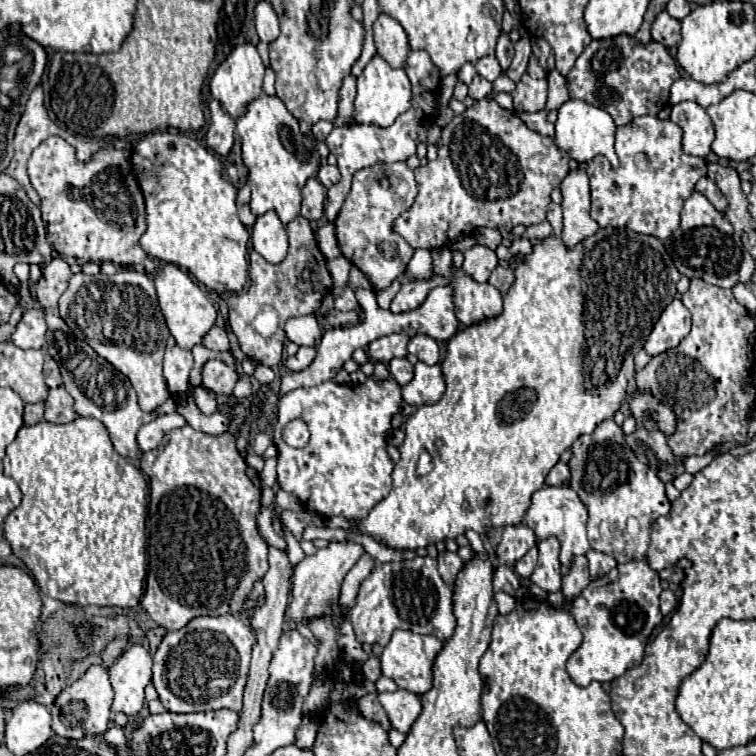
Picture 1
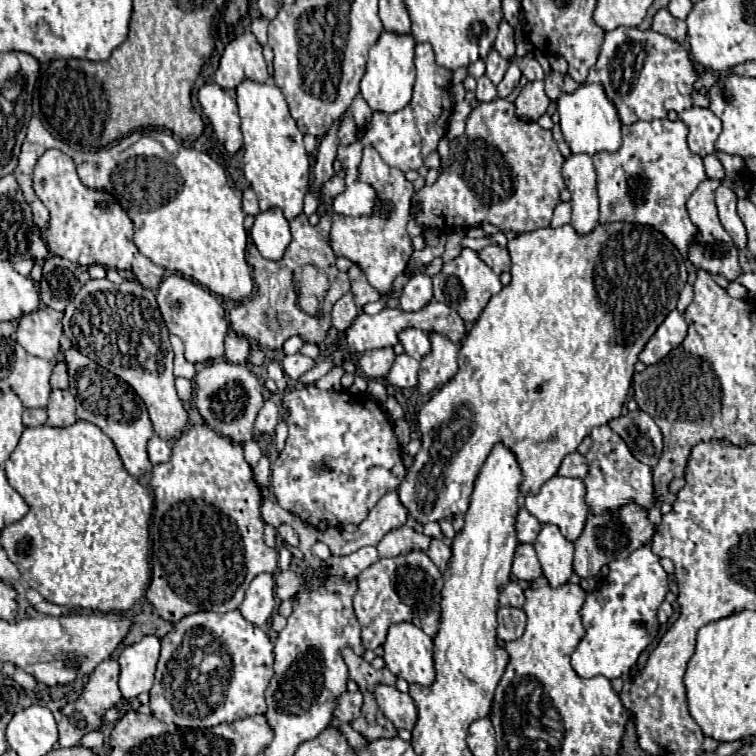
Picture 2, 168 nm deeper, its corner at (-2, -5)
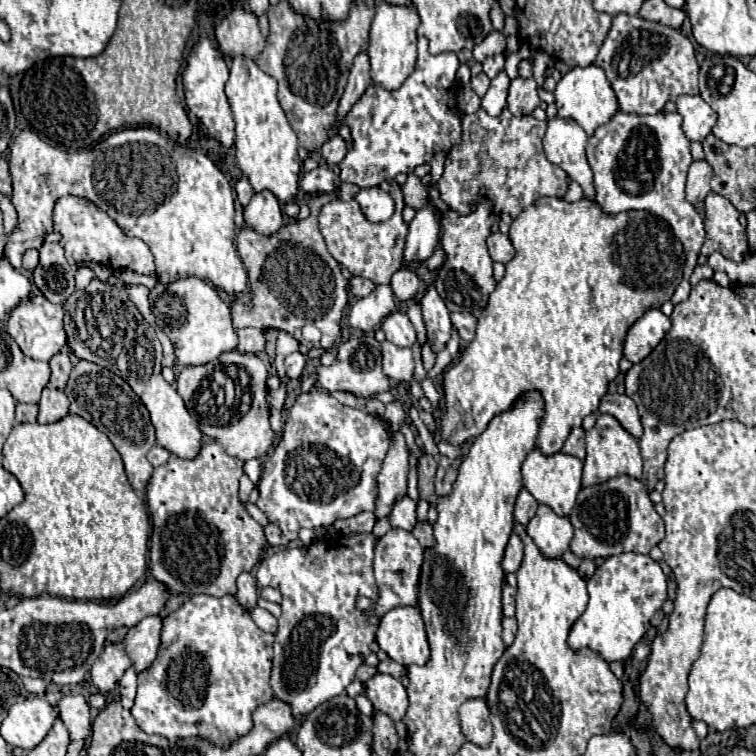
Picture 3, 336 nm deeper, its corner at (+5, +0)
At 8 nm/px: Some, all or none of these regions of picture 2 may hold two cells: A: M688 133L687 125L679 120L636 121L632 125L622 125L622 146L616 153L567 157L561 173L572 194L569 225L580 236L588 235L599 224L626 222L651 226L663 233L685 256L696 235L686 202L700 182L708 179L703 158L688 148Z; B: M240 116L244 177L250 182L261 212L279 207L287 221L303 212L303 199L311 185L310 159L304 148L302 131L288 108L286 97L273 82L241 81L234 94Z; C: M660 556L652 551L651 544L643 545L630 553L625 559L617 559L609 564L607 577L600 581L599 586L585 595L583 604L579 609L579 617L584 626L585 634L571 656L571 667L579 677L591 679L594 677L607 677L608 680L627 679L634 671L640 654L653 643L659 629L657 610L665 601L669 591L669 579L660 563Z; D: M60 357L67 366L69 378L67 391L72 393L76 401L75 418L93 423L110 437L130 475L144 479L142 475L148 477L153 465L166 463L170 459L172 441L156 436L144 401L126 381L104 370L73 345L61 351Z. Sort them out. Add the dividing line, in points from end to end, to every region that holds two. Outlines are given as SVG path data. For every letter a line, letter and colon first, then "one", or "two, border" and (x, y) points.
A: two, border (592, 156), (592, 163), (596, 173), (597, 221), (599, 223)
B: one
C: one
D: two, border (154, 433), (146, 444), (146, 454), (153, 464)

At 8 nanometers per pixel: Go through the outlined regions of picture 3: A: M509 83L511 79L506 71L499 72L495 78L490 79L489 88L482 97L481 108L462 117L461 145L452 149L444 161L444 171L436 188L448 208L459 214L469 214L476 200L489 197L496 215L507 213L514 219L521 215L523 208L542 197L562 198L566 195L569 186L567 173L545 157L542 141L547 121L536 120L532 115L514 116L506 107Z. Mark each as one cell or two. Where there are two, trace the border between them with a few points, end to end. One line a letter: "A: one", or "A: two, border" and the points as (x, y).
A: two, border (505, 106), (494, 116), (481, 107)

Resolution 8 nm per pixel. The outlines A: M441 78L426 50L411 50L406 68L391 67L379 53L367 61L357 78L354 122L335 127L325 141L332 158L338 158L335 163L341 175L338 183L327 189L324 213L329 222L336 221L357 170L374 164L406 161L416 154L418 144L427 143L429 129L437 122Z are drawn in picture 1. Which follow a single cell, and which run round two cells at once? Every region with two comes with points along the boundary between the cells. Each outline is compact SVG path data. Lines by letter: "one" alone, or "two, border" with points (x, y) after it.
A: two, border (406, 68), (406, 75), (410, 86), (409, 106), (387, 126), (354, 122)

